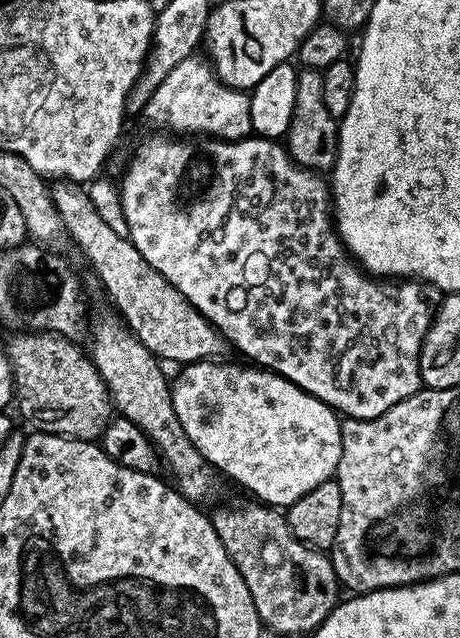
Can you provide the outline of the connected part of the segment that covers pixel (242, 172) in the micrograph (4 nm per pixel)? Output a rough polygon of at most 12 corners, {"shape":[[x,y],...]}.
{"shape":[[172,141],[127,238],[231,346],[341,416],[421,390],[434,314],[369,276],[283,142]]}

